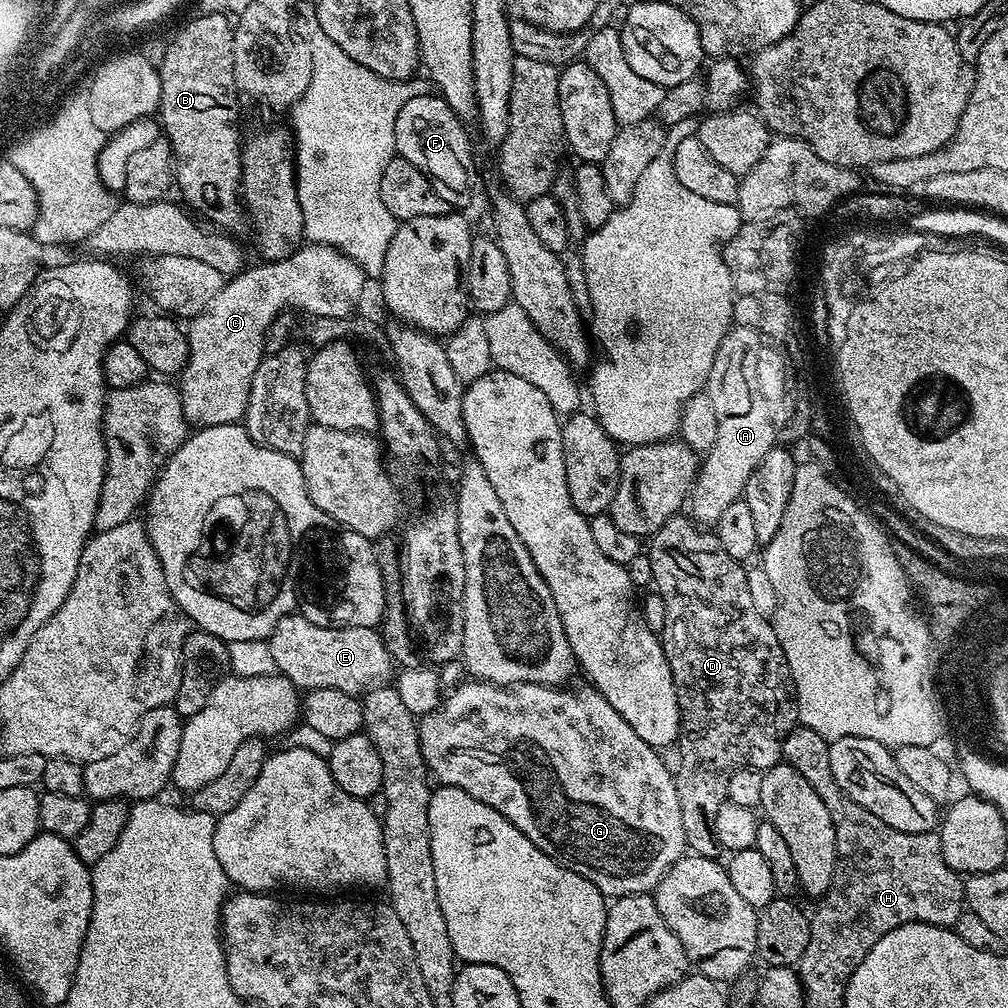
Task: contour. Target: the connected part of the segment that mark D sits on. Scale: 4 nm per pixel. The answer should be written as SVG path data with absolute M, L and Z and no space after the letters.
M677 514L669 518L652 537L646 548L646 560L648 556L648 568L652 571L652 580L656 583L655 591L666 602L669 613L676 612L680 621L676 624L676 640L680 648L671 649L668 652L668 665L672 671L672 681L676 691L676 701L680 711L680 734L678 737L678 749L680 748L680 765L675 765L674 775L676 777L676 789L678 790L678 806L682 810L682 830L684 831L685 845L695 855L715 857L721 851L721 846L716 841L714 834L714 818L718 818L718 810L728 798L728 787L730 786L730 774L739 768L759 768L767 770L781 759L784 751L784 740L788 733L798 724L798 705L796 702L796 683L792 680L792 671L788 665L786 654L778 642L773 621L763 617L753 605L750 591L747 585L747 571L745 565L739 560L730 558L726 550L722 550L722 542L718 542L715 531L701 526L695 520L684 514Z

